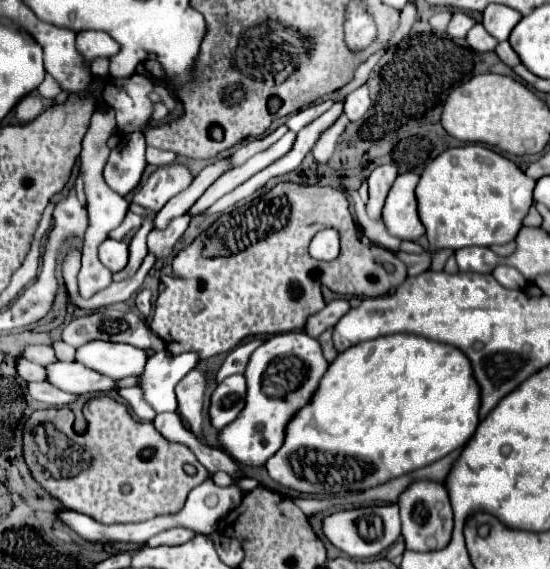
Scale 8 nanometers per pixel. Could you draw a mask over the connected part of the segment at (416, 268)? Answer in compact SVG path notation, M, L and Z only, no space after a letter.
M402 251L394 252L396 257L400 260L404 260L407 266L408 276L418 276L422 274L424 270L430 268L430 252L424 252L424 254L407 254Z

